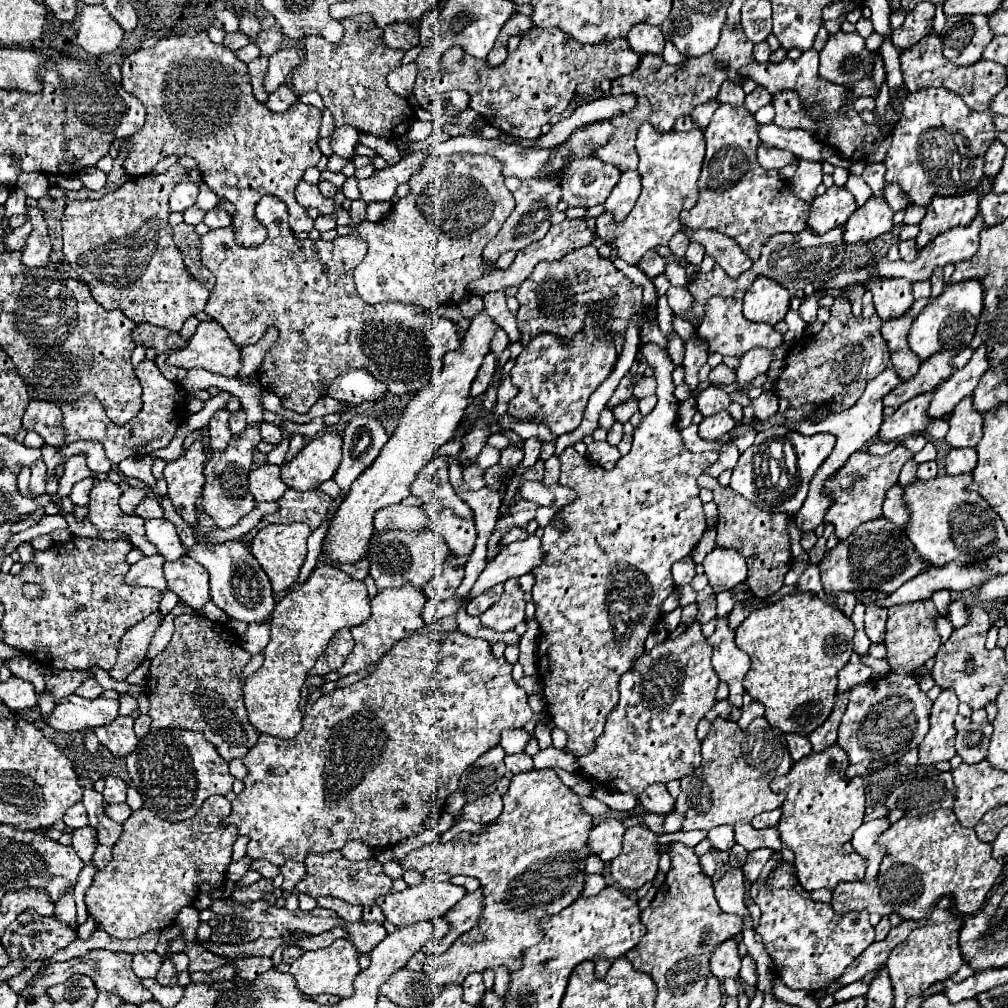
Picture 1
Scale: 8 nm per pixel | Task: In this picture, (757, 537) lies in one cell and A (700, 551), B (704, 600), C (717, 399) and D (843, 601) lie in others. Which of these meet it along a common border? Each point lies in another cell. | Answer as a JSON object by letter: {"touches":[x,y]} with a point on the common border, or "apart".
{"A":{"touches":[715,536]},"B":"apart","C":"apart","D":"apart"}

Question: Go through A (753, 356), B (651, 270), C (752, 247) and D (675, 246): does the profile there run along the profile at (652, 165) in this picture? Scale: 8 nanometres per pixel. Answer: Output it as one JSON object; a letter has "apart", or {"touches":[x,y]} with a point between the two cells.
{"A":"apart","B":{"touches":[645,254]},"C":{"touches":[697,179]},"D":{"touches":[672,235]}}

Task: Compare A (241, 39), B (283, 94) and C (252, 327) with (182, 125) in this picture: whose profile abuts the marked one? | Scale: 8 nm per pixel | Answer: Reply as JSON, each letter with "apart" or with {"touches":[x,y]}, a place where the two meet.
{"A":{"touches":[228,48]},"B":{"touches":[278,111]},"C":{"touches":[263,223]}}

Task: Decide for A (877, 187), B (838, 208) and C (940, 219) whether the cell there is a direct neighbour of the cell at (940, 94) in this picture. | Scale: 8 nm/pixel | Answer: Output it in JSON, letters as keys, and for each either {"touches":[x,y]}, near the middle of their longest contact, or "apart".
{"A":{"touches":[884,171]},"B":"apart","C":{"touches":[951,195]}}

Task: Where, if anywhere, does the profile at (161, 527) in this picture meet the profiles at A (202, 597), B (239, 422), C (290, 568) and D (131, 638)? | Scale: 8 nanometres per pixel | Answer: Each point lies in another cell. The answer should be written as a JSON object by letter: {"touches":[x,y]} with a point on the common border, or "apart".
{"A":{"touches":[177,558]},"B":"apart","C":"apart","D":"apart"}

